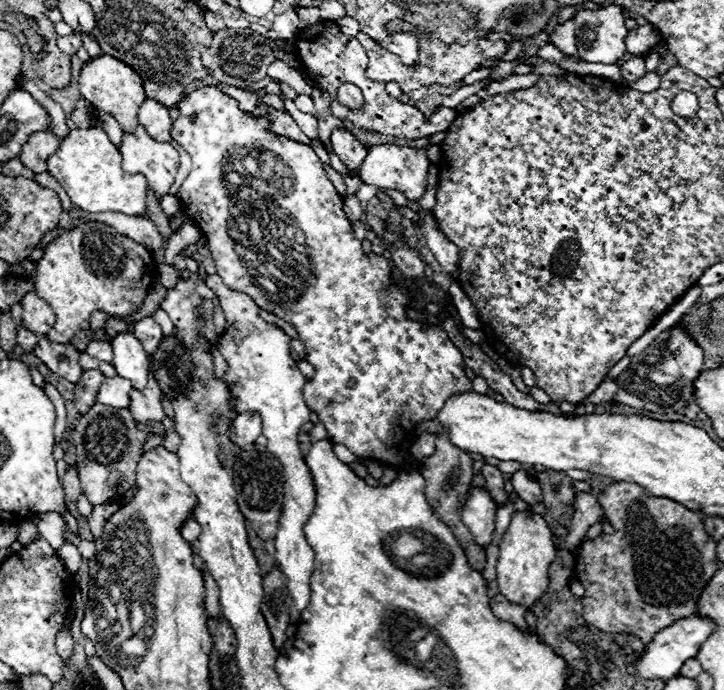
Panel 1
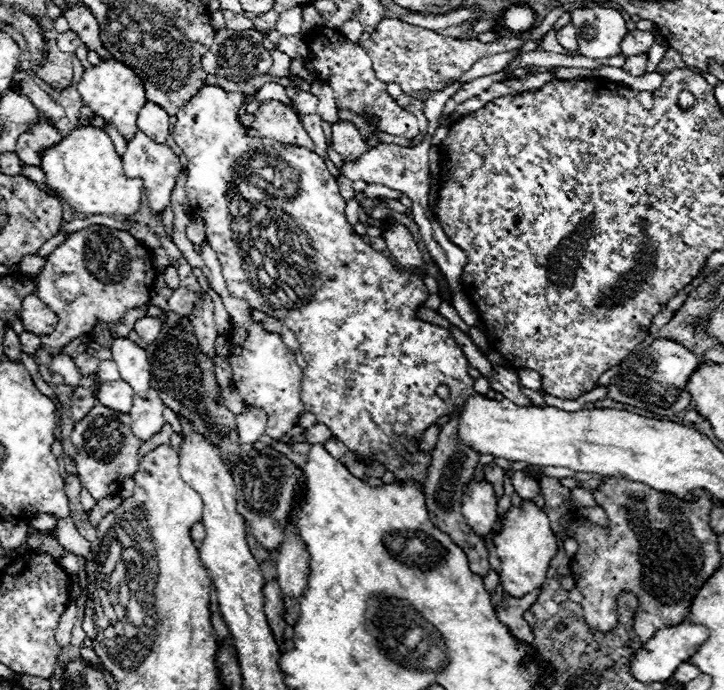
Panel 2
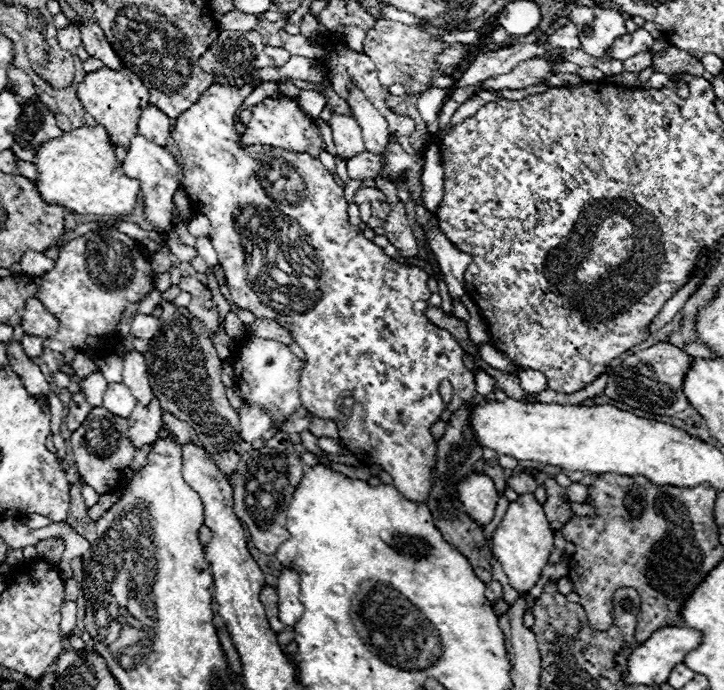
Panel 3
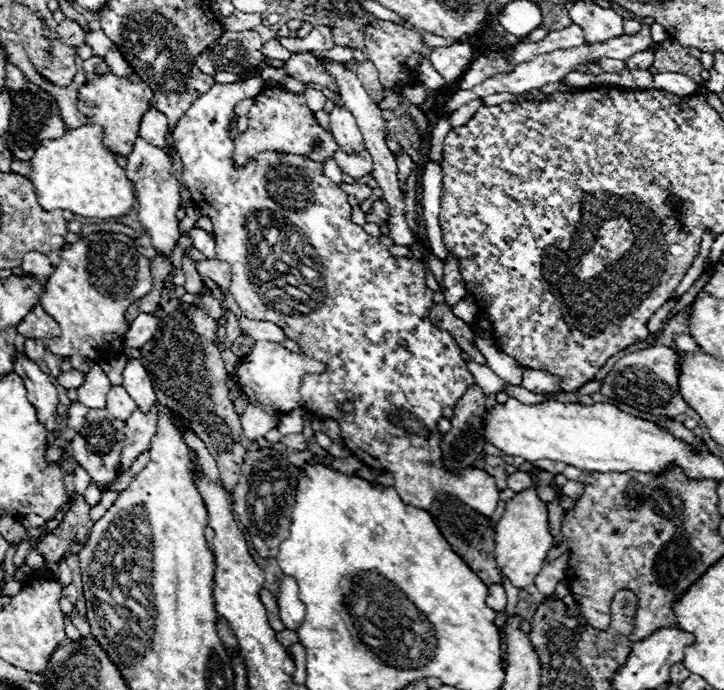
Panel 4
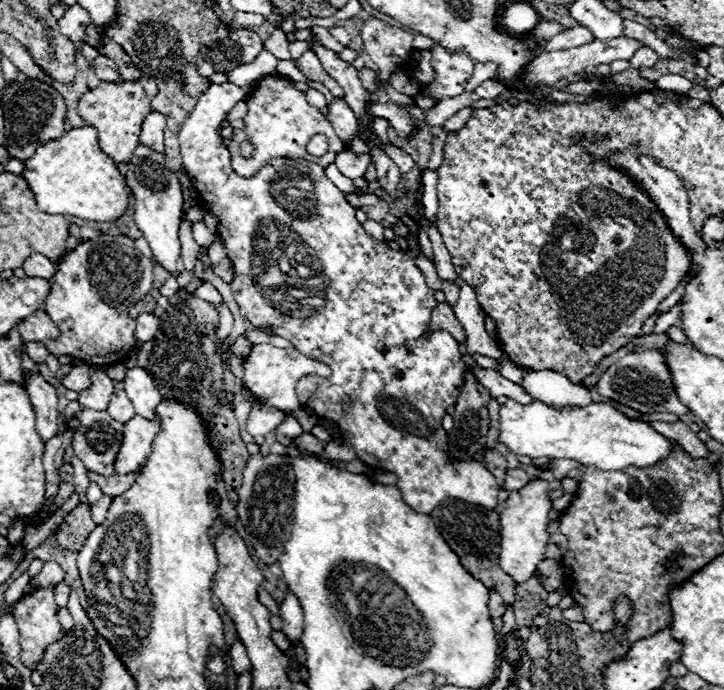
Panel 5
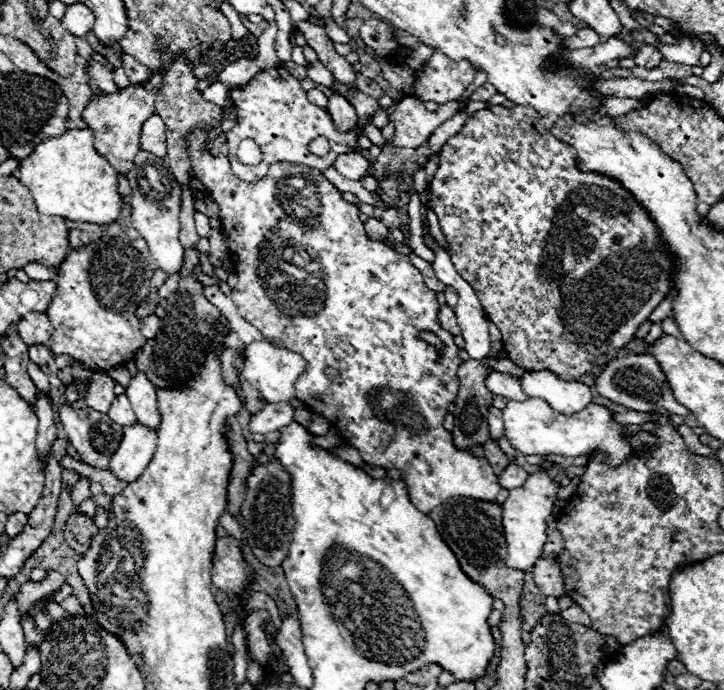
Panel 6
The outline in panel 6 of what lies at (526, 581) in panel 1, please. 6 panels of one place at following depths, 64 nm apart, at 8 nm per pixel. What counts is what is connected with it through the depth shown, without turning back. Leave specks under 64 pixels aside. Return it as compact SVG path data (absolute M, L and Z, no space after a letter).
M544 472L530 474L526 482L518 490L510 490L508 500L502 504L502 526L506 536L506 566L514 570L528 572L534 568L538 558L542 558L542 548L548 538L546 534L546 518L552 514L558 482L548 478Z

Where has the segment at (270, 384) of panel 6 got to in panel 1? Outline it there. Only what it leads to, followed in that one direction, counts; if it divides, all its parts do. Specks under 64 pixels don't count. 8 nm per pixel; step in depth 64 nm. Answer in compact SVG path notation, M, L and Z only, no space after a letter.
M208 276L206 284L214 290L220 300L220 308L226 316L226 330L218 338L218 352L224 356L228 370L224 382L236 400L238 412L258 412L262 418L262 436L266 436L266 450L274 454L282 462L282 478L284 478L284 494L286 502L282 504L282 518L276 534L276 562L282 566L284 576L288 580L288 590L294 600L292 622L296 622L302 610L310 600L310 576L314 570L314 550L306 542L302 526L308 522L308 516L316 506L316 486L312 482L312 474L306 468L304 454L300 450L298 434L300 426L310 420L310 410L304 402L304 384L306 378L298 370L294 358L290 356L290 336L260 318L260 308L256 302L242 292L230 290L220 276Z

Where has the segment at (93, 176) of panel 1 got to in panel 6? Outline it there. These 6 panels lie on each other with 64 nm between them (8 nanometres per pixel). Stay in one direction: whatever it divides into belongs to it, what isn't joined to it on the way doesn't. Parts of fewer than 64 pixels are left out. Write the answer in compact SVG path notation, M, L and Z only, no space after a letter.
M90 128L66 130L66 134L58 138L44 140L26 160L20 160L18 178L28 186L40 214L90 224L110 224L118 220L124 204L118 192L118 172L94 150L94 140Z

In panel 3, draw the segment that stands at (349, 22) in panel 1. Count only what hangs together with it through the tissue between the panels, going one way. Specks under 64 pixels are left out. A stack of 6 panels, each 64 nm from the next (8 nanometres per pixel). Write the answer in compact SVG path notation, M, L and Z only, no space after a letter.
M347 26L344 33L346 37L346 45L356 51L363 52L363 41L366 36L366 31L358 26Z

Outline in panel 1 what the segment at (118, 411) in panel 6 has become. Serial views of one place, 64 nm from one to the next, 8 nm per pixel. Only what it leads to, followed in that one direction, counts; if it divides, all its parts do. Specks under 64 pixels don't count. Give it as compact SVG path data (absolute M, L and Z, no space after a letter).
M104 378L98 388L98 402L112 408L126 408L130 404L130 390L132 382L126 382L126 378Z

